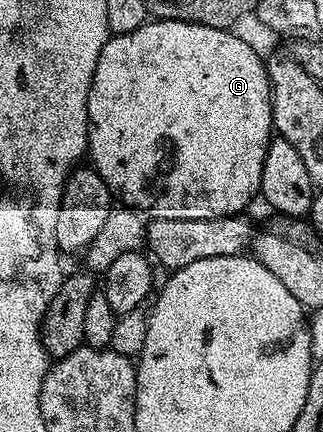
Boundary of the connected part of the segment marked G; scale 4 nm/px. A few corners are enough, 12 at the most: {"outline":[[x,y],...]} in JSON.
{"outline":[[231,29],[112,34],[91,165],[152,218],[247,211],[274,137]]}

